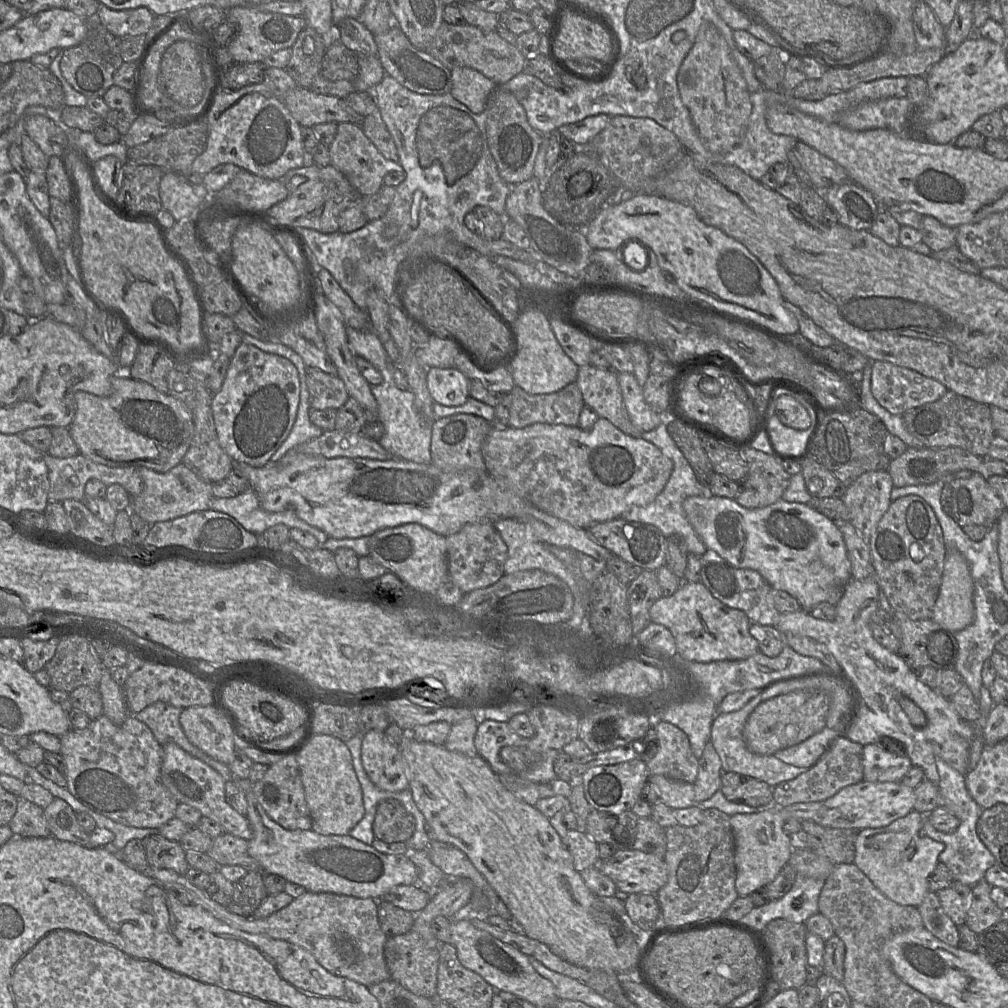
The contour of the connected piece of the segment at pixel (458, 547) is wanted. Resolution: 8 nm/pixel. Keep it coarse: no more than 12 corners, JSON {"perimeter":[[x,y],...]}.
{"perimeter":[[492,521],[446,537],[449,579],[464,594],[504,575]]}

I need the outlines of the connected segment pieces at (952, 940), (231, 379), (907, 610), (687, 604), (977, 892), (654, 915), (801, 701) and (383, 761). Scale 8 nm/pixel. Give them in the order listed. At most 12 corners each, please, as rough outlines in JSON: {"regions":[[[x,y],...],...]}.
{"regions":[[[936,892],[917,908],[923,926],[949,946],[958,946],[958,926]],[[242,342],[212,412],[233,462],[261,468],[286,440],[297,368]],[[918,495],[868,541],[880,607],[929,619],[947,547]],[[699,582],[650,607],[683,661],[759,652],[747,615]],[[984,879],[971,887],[966,925],[980,934],[1006,918]],[[629,894],[625,909],[631,921],[649,931],[660,921],[654,894]],[[803,690],[760,703],[747,749],[774,755],[821,731],[828,694]],[[363,734],[361,762],[379,789],[409,788],[400,746]]]}

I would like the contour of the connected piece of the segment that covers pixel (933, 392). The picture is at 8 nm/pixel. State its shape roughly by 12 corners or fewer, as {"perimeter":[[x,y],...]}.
{"perimeter":[[871,362],[871,392],[891,414],[935,402],[939,381]]}

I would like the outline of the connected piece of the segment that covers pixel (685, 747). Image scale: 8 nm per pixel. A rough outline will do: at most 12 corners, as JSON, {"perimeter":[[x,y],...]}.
{"perimeter":[[657,721],[650,775],[693,784],[698,759],[687,735]]}

